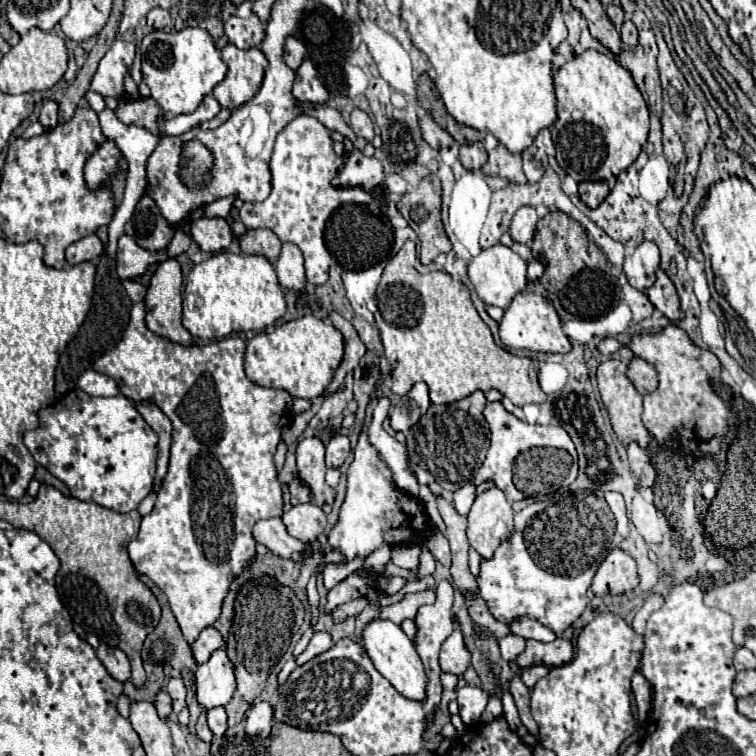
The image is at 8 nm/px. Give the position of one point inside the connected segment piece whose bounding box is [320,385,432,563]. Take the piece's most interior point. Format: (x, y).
(375, 512)

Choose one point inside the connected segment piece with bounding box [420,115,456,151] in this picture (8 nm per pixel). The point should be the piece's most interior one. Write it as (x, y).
(438, 138)

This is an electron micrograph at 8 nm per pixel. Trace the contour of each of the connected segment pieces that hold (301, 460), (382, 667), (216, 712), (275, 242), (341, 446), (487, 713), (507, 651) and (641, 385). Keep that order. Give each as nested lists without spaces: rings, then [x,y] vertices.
[[[306,437],[300,439],[296,449],[296,461],[298,461],[298,477],[302,483],[310,487],[312,501],[316,505],[332,503],[334,501],[334,489],[326,485],[324,473],[324,443],[318,437]]]
[[[372,619],[362,629],[362,647],[366,649],[368,657],[372,659],[374,667],[408,699],[424,701],[426,697],[426,675],[422,661],[408,639],[408,635],[400,629],[400,625],[388,621],[388,619]]]
[[[224,707],[208,709],[208,727],[214,733],[214,737],[222,737],[226,731],[226,711]]]
[[[250,229],[240,237],[240,247],[246,255],[262,255],[274,263],[280,255],[282,241],[270,229]]]
[[[336,435],[330,439],[330,443],[326,445],[326,465],[328,467],[340,467],[346,457],[350,455],[350,439],[344,435]]]
[[[492,695],[488,699],[488,705],[486,705],[484,713],[482,713],[482,721],[484,723],[492,723],[500,713],[502,713],[502,703],[500,703],[500,699],[496,695]]]
[[[508,635],[508,637],[504,637],[502,641],[498,641],[498,645],[500,645],[502,659],[504,659],[504,661],[514,661],[514,659],[524,651],[526,641],[524,641],[522,637],[518,637],[518,635]]]
[[[634,357],[632,363],[628,365],[628,379],[634,383],[634,387],[636,387],[636,391],[640,395],[652,393],[656,389],[656,385],[658,385],[656,369],[650,363],[646,363],[644,359],[640,359],[640,357]]]

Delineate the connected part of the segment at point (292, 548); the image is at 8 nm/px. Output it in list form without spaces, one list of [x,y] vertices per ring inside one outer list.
[[[280,517],[258,521],[254,525],[252,533],[258,543],[266,545],[274,555],[278,555],[282,559],[290,559],[290,561],[298,563],[312,555],[312,551],[310,551],[312,543],[304,543],[296,537],[290,537]]]

